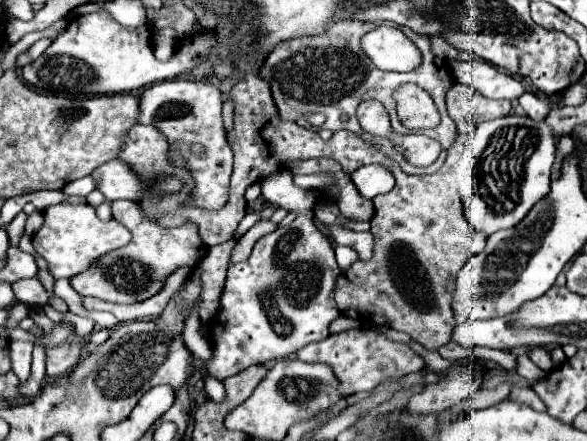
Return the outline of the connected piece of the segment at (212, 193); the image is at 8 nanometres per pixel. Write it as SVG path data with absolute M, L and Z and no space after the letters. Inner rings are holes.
M183 79L161 81L143 91L139 107L141 107L139 123L155 125L171 143L171 157L175 159L173 163L191 169L195 177L193 203L205 209L219 209L221 205L225 205L229 191L229 177L233 169L233 153L225 139L225 127L221 117L221 107L223 107L221 91L201 81L199 83ZM193 143L203 145L205 153L203 155L191 153Z

